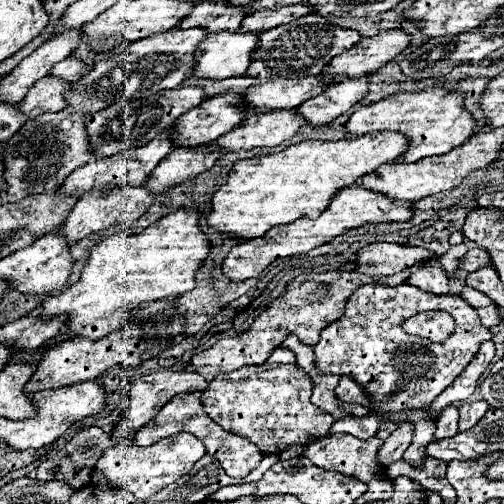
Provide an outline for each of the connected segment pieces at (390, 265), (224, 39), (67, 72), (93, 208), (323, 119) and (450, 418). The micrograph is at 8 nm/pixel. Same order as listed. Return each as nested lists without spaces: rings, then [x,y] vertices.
[[[387,242],[370,244],[356,254],[358,272],[370,276],[398,274],[414,264],[424,264],[428,260],[434,260],[434,254],[430,250]]]
[[[218,32],[206,36],[194,50],[192,76],[210,80],[244,76],[254,44],[258,44],[258,34]]]
[[[66,58],[66,60],[58,62],[58,64],[48,72],[48,76],[60,78],[60,80],[64,80],[64,82],[76,82],[76,80],[80,80],[88,70],[90,70],[88,64],[82,64],[80,60],[74,60],[74,58]]]
[[[138,186],[138,188],[116,188],[116,190],[104,192],[104,194],[100,194],[100,192],[88,192],[86,196],[78,198],[78,202],[70,210],[66,222],[58,228],[58,232],[66,238],[68,244],[80,242],[88,234],[106,230],[106,228],[110,228],[114,224],[120,224],[120,222],[132,224],[132,222],[136,222],[148,210],[148,206],[152,204],[152,200],[154,200],[154,194],[146,192],[144,186]]]
[[[368,76],[356,80],[344,80],[340,84],[330,84],[322,94],[306,100],[296,108],[296,114],[306,120],[312,128],[322,128],[332,124],[338,116],[350,110],[358,100],[368,94]]]
[[[446,406],[440,412],[438,418],[438,428],[434,432],[436,438],[450,438],[458,432],[458,408],[456,406]]]

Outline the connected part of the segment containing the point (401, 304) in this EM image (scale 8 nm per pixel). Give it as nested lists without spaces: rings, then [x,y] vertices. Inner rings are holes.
[[[368,284],[368,286],[360,286],[350,296],[350,300],[346,302],[346,312],[344,312],[342,320],[338,320],[330,328],[322,330],[320,342],[314,346],[314,352],[316,352],[316,366],[320,372],[352,376],[354,380],[358,380],[358,384],[362,384],[366,388],[366,392],[370,392],[370,396],[374,396],[374,404],[380,406],[380,408],[374,408],[372,414],[382,418],[382,412],[402,412],[402,408],[418,408],[418,404],[430,406],[434,402],[434,398],[446,386],[450,386],[454,382],[454,378],[468,366],[468,362],[478,352],[480,344],[490,338],[492,338],[490,328],[482,326],[476,310],[460,296],[454,296],[454,294],[430,296],[428,292],[422,292],[420,288],[414,288],[410,284],[402,284],[402,286],[394,286],[394,288]],[[446,308],[456,320],[456,330],[452,332],[452,336],[448,340],[432,342],[428,338],[410,336],[406,332],[400,332],[402,320],[421,311],[446,310]],[[382,388],[404,388],[404,390],[394,392],[394,394],[384,394]]]

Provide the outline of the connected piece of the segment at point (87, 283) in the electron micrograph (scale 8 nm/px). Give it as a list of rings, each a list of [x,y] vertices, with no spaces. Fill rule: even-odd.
[[[194,208],[170,212],[136,236],[128,236],[126,232],[114,234],[92,248],[90,260],[76,284],[40,304],[40,316],[66,314],[66,326],[72,334],[100,340],[118,330],[128,320],[130,310],[142,302],[192,290],[196,286],[196,272],[208,258],[210,246],[210,240],[200,230],[200,212]]]

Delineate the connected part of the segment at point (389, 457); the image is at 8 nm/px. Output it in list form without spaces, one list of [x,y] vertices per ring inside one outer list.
[[[400,424],[396,432],[392,432],[376,454],[376,462],[380,466],[390,466],[392,462],[400,460],[404,450],[410,446],[410,424]]]

